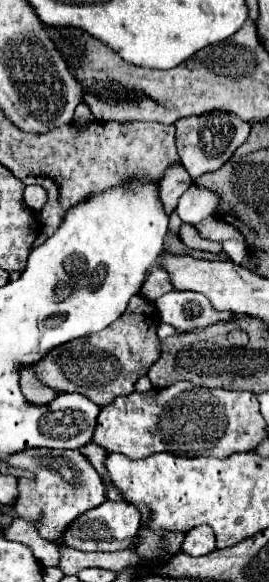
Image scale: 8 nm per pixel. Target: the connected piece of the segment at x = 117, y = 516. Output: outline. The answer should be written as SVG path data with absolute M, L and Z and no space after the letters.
M105 500L105 504L85 512L79 520L75 520L69 530L63 534L63 542L69 548L83 550L83 552L115 552L131 548L137 536L137 530L141 526L141 512L133 504L127 502L111 502Z

